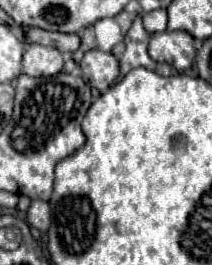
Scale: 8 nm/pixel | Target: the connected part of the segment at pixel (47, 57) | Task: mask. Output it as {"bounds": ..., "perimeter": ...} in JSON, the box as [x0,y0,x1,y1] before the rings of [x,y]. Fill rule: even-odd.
{"bounds":[22,43,62,77],"perimeter":[[[32,43],[22,59],[22,71],[30,77],[52,77],[62,71],[62,53],[56,47]]]}

